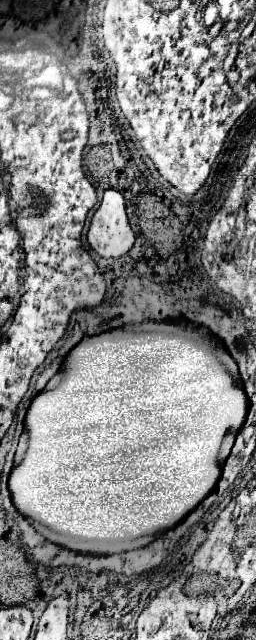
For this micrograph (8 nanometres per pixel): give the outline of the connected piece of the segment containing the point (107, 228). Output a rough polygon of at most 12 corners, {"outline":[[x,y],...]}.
{"outline":[[106,189],[92,215],[88,245],[120,257],[134,245],[124,197]]}

